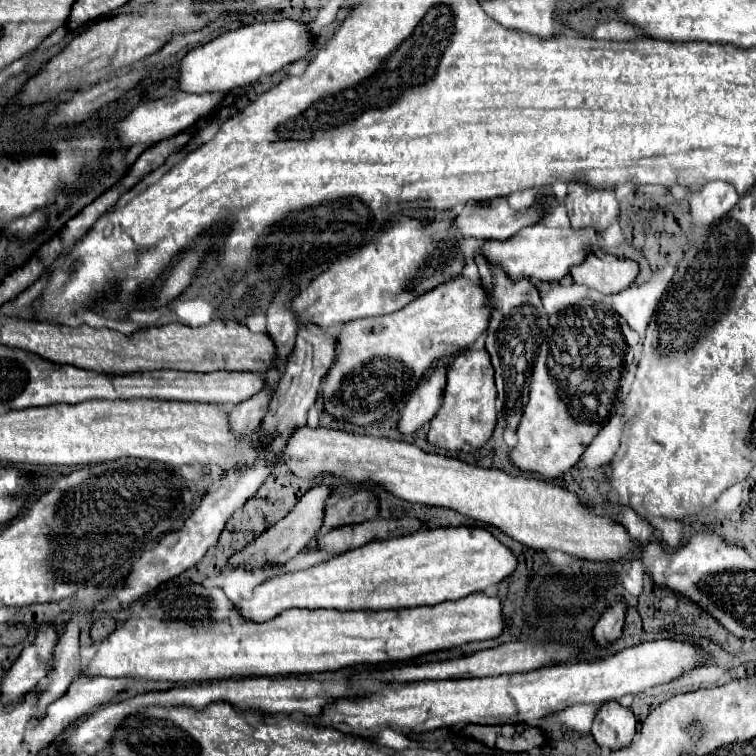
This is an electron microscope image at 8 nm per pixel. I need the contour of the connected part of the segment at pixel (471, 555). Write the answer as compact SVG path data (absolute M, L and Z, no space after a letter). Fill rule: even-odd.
M435 527L413 535L373 541L365 547L341 553L309 569L279 573L257 585L249 599L235 603L245 621L263 623L285 609L405 609L437 605L485 591L497 585L517 567L511 549L479 527Z

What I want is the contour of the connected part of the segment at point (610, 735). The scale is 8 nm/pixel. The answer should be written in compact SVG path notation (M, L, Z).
M607 703L593 719L593 737L601 749L619 751L631 745L637 731L637 721L629 709L623 709L617 703Z

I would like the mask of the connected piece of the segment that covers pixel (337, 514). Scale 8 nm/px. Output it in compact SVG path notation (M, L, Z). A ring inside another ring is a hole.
M357 491L325 507L321 529L327 531L327 529L343 527L343 525L361 523L361 521L373 519L377 513L379 513L377 499L369 491Z

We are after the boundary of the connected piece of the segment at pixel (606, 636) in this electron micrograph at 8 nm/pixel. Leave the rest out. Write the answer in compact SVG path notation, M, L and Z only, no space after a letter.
M615 601L613 607L609 607L601 619L597 621L597 625L593 627L593 639L599 647L607 647L611 643L615 643L621 637L621 629L623 629L623 619L625 619L625 603L623 601Z

